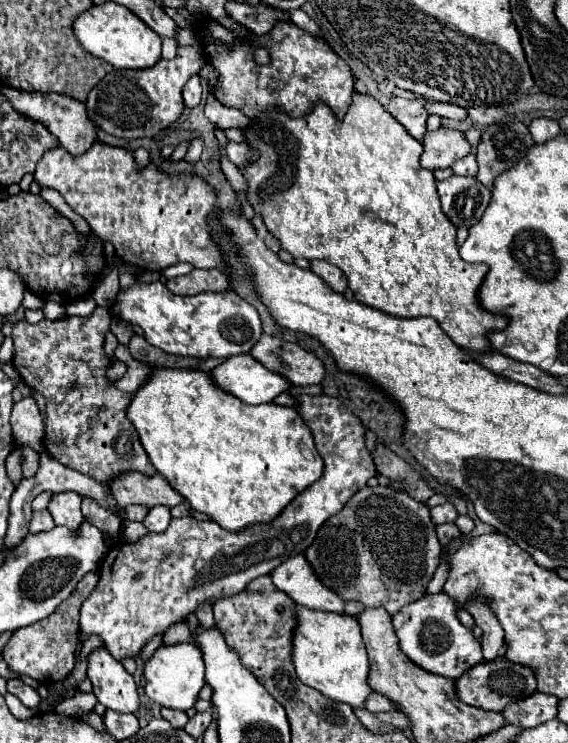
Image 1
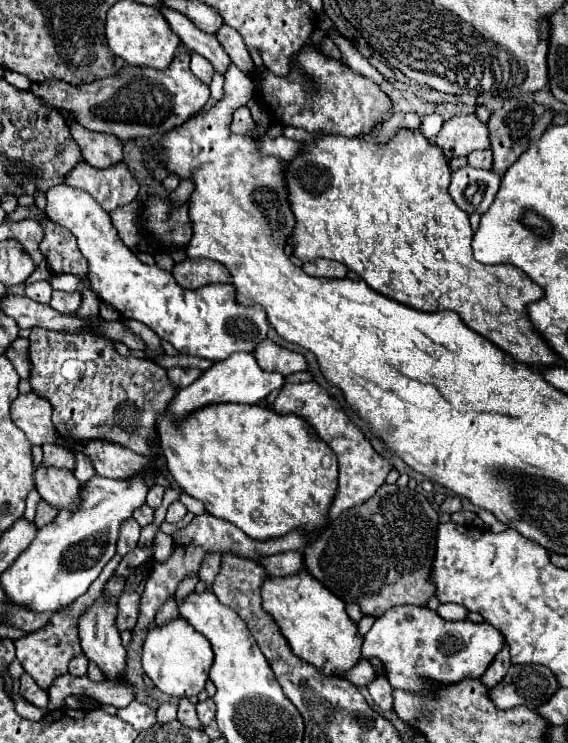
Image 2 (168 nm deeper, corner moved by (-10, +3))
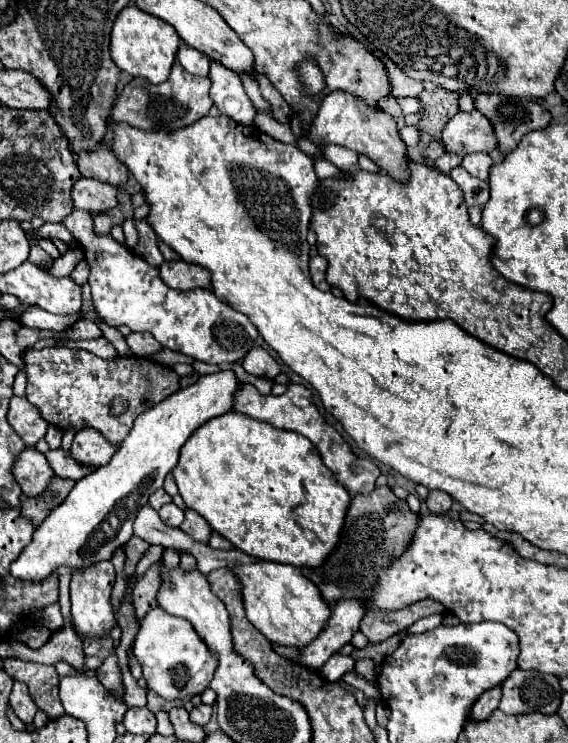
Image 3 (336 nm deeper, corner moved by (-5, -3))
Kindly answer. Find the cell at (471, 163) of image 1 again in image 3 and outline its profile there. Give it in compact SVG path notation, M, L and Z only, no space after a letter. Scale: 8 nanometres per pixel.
M467 154L463 156L461 166L475 178L479 180L487 180L489 178L489 170L493 166L493 160L489 158L489 154Z

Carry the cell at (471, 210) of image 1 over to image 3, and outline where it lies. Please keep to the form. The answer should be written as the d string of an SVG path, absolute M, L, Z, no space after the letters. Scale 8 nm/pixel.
M461 166L453 168L449 176L451 176L451 178L459 184L459 188L463 190L463 194L465 194L465 204L467 204L467 206L475 206L475 204L483 206L483 204L489 200L489 184L483 182L483 180L473 178L473 176L467 174Z

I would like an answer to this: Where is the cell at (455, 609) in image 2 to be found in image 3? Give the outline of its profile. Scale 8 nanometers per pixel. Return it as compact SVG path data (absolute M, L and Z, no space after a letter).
M429 616L429 618L423 618L423 620L417 620L413 626L407 628L407 634L421 634L421 632L427 632L427 630L433 630L441 624L441 616Z

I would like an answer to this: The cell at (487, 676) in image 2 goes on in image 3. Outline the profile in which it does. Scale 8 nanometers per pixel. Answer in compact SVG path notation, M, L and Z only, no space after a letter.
M495 686L491 690L487 690L473 706L473 712L471 712L471 720L473 722L483 722L491 716L493 710L497 710L499 706L499 700L501 700L501 686Z

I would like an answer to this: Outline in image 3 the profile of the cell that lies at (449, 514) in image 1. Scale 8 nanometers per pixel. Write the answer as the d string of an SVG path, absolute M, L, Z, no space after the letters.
M429 490L429 496L427 496L427 508L433 512L433 514L445 514L449 512L453 504L453 498L441 490Z

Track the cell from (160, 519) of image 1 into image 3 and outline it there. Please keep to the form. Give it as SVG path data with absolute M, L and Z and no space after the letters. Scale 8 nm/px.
M173 502L171 504L165 504L161 510L159 510L159 516L161 520L167 524L167 526L179 526L183 522L183 510L177 508Z

